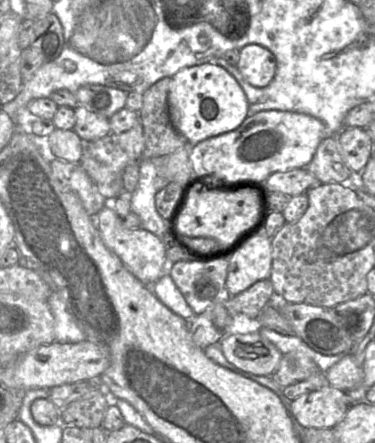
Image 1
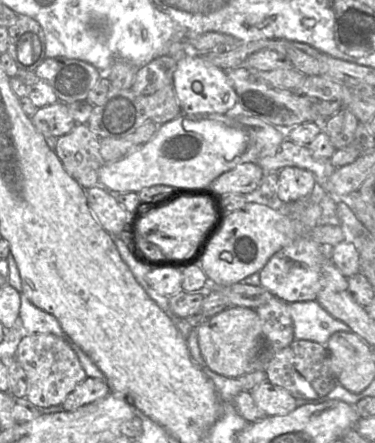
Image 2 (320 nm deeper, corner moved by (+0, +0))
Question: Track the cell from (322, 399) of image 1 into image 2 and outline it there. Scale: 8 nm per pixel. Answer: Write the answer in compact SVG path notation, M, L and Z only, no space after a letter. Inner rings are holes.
M268 381L259 384L250 393L255 404L266 416L283 416L298 407L297 398L286 389Z

